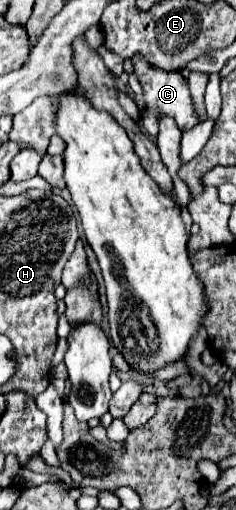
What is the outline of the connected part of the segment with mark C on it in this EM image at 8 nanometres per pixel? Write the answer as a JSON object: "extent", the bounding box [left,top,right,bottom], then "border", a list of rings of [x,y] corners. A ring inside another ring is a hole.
{"extent":[132,53,200,139],"border":[[[136,53],[132,57],[132,63],[134,63],[134,73],[136,73],[136,77],[142,85],[144,101],[146,101],[146,109],[142,113],[142,127],[152,139],[158,137],[158,123],[160,123],[162,115],[172,117],[180,131],[188,131],[188,129],[192,129],[194,125],[200,123],[200,117],[196,113],[196,107],[194,107],[192,95],[190,95],[188,81],[182,77],[180,71],[164,71],[164,69],[152,67],[150,63],[146,63],[146,59],[140,53]]]}

